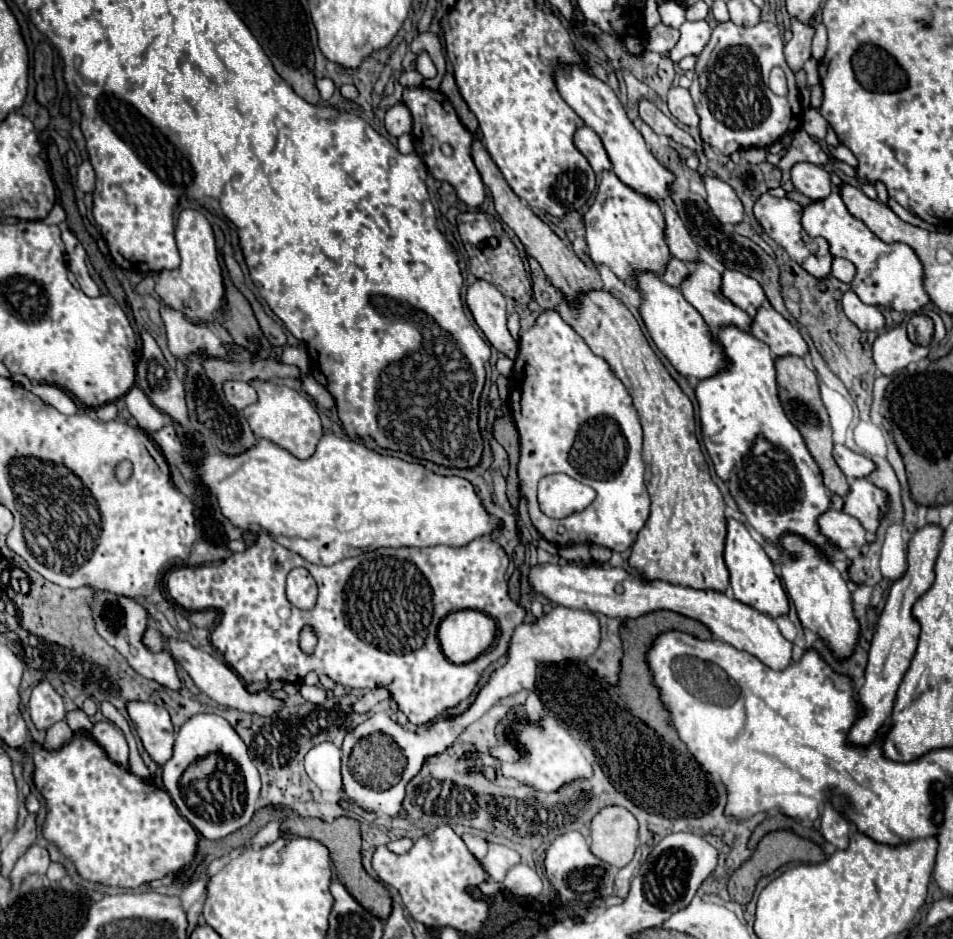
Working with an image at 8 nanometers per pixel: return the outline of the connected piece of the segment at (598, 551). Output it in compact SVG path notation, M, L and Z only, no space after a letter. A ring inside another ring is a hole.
M591 546L591 558L593 558L595 564L609 562L609 558L611 558L611 550L609 550L609 548L603 548L603 546Z

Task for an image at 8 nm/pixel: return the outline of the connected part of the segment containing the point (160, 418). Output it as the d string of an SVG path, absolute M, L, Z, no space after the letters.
M133 386L125 394L125 402L127 402L127 410L137 420L141 430L157 432L157 430L161 430L167 424L165 416L151 404L151 400L137 386Z

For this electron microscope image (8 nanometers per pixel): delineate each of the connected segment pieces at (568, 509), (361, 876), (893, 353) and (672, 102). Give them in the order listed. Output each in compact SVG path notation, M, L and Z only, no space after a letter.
M551 474L539 481L537 498L547 516L563 518L587 508L595 498L595 490L567 474Z
M339 816L333 822L323 822L319 818L299 818L299 820L285 820L283 822L283 832L291 832L295 836L305 836L305 838L315 838L319 842L323 842L329 852L331 852L331 860L333 866L337 870L339 882L351 892L351 896L355 896L355 900L359 900L359 904L363 904L363 908L367 908L371 914L379 916L381 920L387 920L387 916L391 914L391 896L385 890L385 886L377 880L373 880L363 864L361 864L361 834L359 834L359 822L355 818L347 818L347 816Z
M901 322L897 328L881 332L873 342L873 360L879 372L885 376L903 370L911 362L919 362L927 354L929 354L927 348L909 342L905 332L905 322Z
M673 86L673 88L669 90L667 102L669 102L671 114L673 114L679 122L683 122L683 124L687 124L687 126L691 126L691 128L697 128L697 126L699 126L699 116L697 116L697 112L695 112L695 106L693 106L693 100L691 100L691 96L689 96L689 90L685 90L685 88L681 88L681 86Z

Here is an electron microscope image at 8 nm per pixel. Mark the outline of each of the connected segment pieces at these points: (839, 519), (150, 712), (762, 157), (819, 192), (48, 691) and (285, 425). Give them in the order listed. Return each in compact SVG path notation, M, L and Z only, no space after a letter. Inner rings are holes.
M827 510L823 516L819 516L819 528L821 534L839 548L855 548L869 544L865 538L867 532L859 524L859 520L839 510Z
M131 702L127 704L127 712L147 754L157 766L163 766L173 756L175 742L175 730L167 710L147 702Z
M747 148L740 151L741 157L751 164L759 164L766 161L767 149L764 148Z
M799 162L791 168L791 182L797 192L811 200L823 200L831 192L829 172L811 162Z
M49 682L37 684L29 698L29 718L37 730L49 730L55 722L65 720L63 698L51 688Z
M251 380L251 384L257 390L259 400L257 400L257 404L247 406L243 410L243 416L247 418L253 434L257 438L271 440L273 444L291 452L299 460L311 458L315 454L317 442L323 436L321 418L319 418L315 406L305 396L295 392L293 388L279 386L279 384L273 384L273 382L261 382L261 380Z

